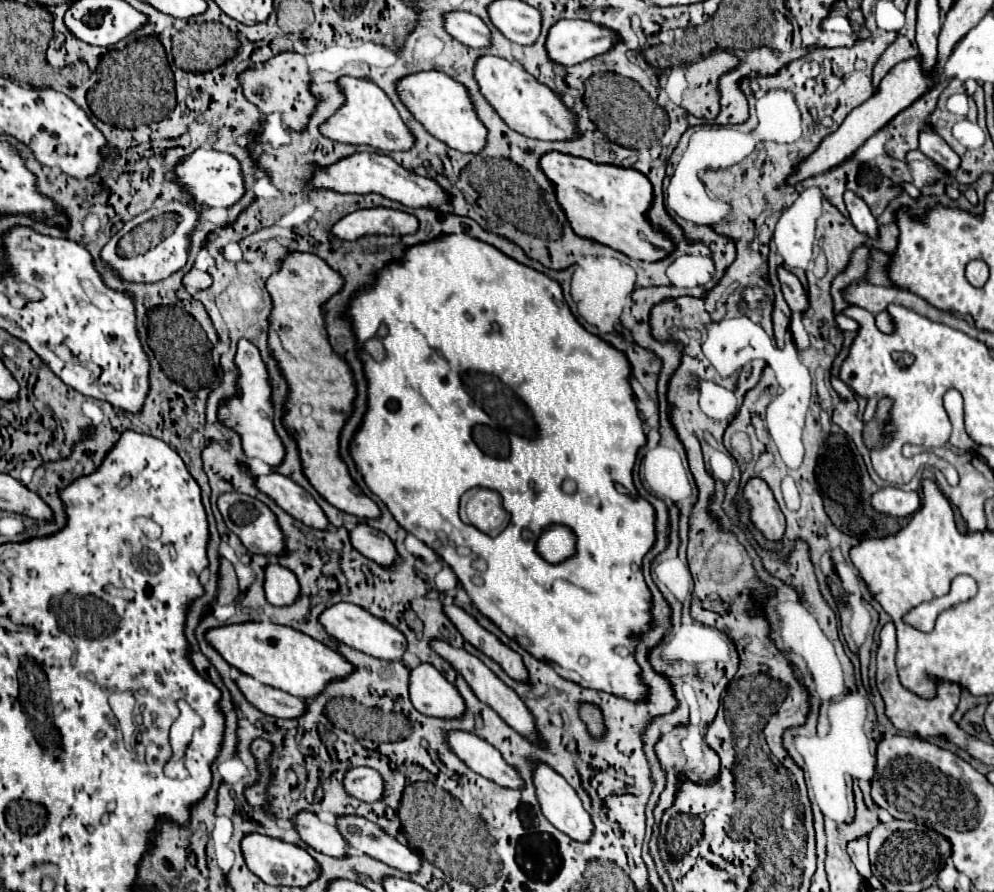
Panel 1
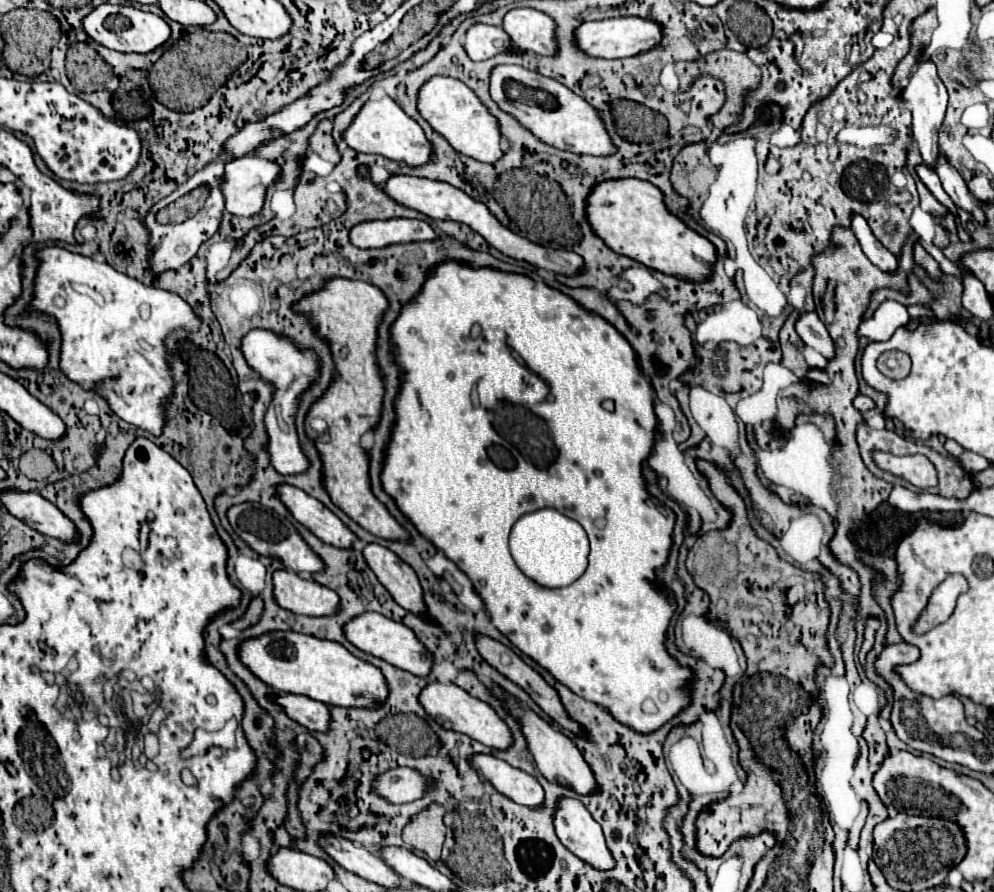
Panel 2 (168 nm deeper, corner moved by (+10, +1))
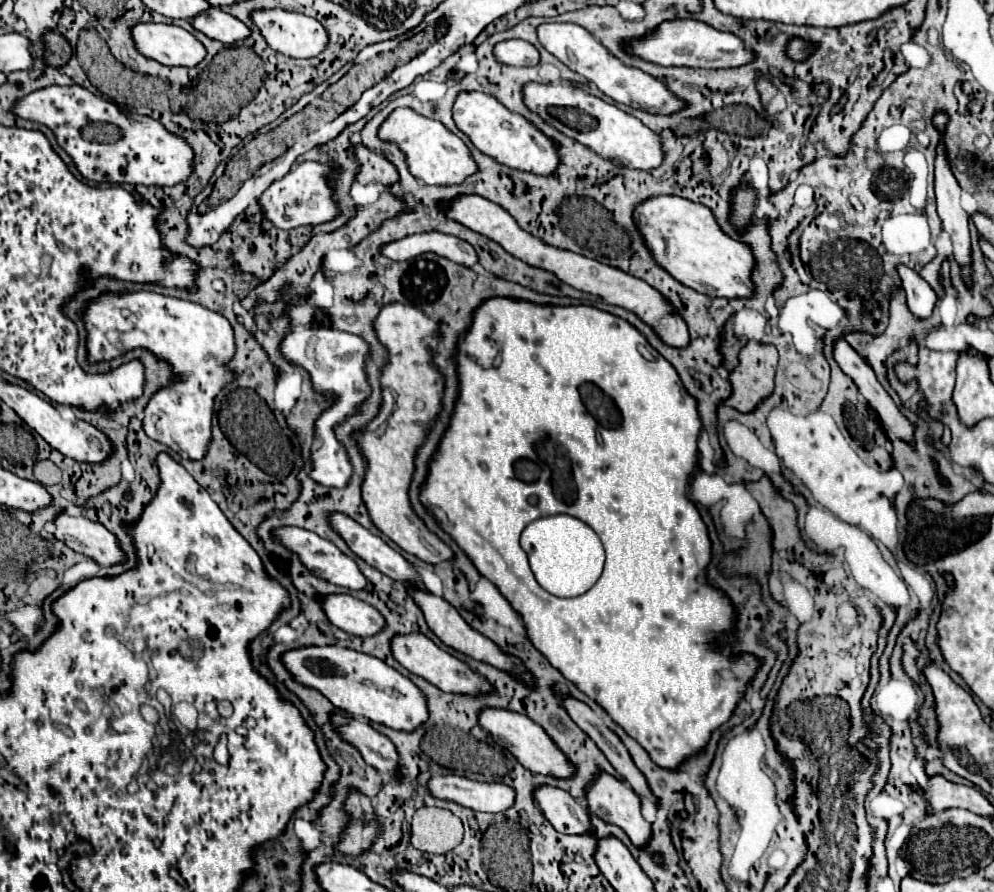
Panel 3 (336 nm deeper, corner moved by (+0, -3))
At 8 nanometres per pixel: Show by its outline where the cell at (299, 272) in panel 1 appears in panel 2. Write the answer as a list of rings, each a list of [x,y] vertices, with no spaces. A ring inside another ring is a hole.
[[[333,278],[325,284],[323,290],[311,294],[311,296],[305,296],[299,304],[293,306],[293,310],[297,312],[303,312],[307,314],[313,324],[317,326],[319,334],[323,334],[331,344],[335,344],[333,348],[333,358],[335,358],[335,364],[337,364],[337,380],[335,384],[329,388],[329,392],[317,400],[307,416],[307,434],[315,440],[319,452],[323,454],[323,472],[325,472],[325,488],[331,496],[331,500],[351,518],[355,520],[361,528],[369,530],[371,534],[379,536],[379,538],[385,538],[385,540],[391,540],[391,542],[407,542],[411,536],[409,532],[389,514],[387,506],[383,502],[379,502],[373,492],[371,492],[371,478],[369,478],[369,458],[367,458],[367,450],[361,446],[361,436],[365,432],[371,432],[379,420],[381,420],[381,408],[383,408],[383,394],[385,394],[385,388],[383,388],[383,372],[381,372],[381,366],[377,362],[377,356],[375,356],[375,342],[377,342],[377,328],[383,320],[383,314],[387,310],[389,302],[385,298],[385,294],[375,288],[373,284],[367,284],[367,282],[361,282],[361,280],[347,280],[347,278]],[[313,418],[321,418],[327,422],[327,428],[325,432],[315,432],[313,428],[309,428],[309,420]]]

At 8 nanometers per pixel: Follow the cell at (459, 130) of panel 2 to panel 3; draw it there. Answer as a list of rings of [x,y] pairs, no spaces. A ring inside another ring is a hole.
[[[459,92],[453,102],[453,120],[455,126],[469,136],[473,146],[491,156],[495,162],[533,172],[533,174],[553,174],[559,162],[557,146],[553,140],[549,140],[545,134],[541,134],[531,122],[527,122],[523,116],[509,112],[499,100],[495,100],[489,94],[483,92]]]

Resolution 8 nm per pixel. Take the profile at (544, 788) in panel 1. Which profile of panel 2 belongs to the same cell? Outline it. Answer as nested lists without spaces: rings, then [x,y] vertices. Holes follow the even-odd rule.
[[[561,798],[555,816],[555,832],[577,858],[591,864],[595,870],[615,868],[601,826],[579,800]]]

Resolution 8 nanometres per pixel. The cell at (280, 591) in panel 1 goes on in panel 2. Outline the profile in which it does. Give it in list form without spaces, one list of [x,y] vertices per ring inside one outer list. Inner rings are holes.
[[[297,572],[273,574],[275,598],[281,608],[305,616],[333,616],[339,612],[339,596],[315,580],[303,580]]]

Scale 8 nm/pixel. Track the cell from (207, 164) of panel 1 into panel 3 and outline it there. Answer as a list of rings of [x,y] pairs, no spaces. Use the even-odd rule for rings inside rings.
[[[301,162],[291,166],[291,170],[277,182],[273,182],[261,196],[259,206],[263,216],[273,222],[277,228],[297,228],[303,224],[321,224],[339,214],[335,202],[331,200],[331,188],[327,186],[327,174],[331,166],[329,164],[317,164],[317,162]]]

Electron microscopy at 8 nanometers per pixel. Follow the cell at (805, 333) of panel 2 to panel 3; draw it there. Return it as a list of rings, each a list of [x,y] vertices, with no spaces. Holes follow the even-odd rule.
[[[837,338],[833,346],[833,360],[837,366],[855,382],[857,390],[865,396],[865,400],[879,412],[879,416],[889,426],[889,438],[899,440],[911,440],[913,428],[897,408],[897,404],[889,398],[889,394],[883,390],[883,386],[877,382],[871,366],[843,340]]]

